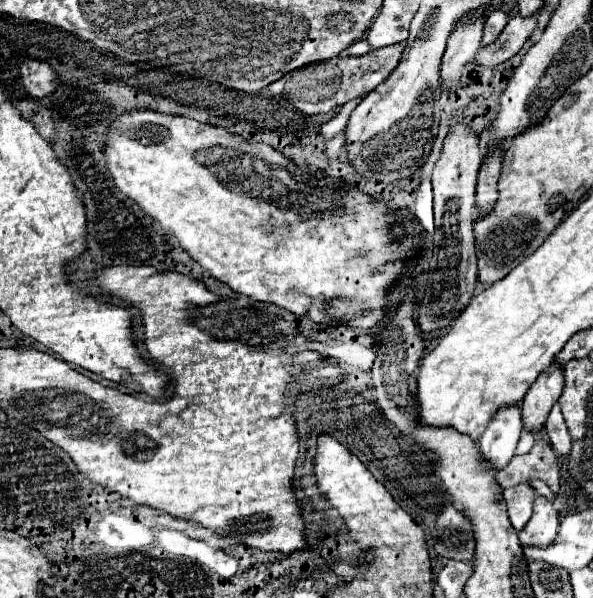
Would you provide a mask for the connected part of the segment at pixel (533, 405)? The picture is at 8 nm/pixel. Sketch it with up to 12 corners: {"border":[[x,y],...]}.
{"border":[[556,364],[522,402],[524,430],[540,432],[564,388]]}

